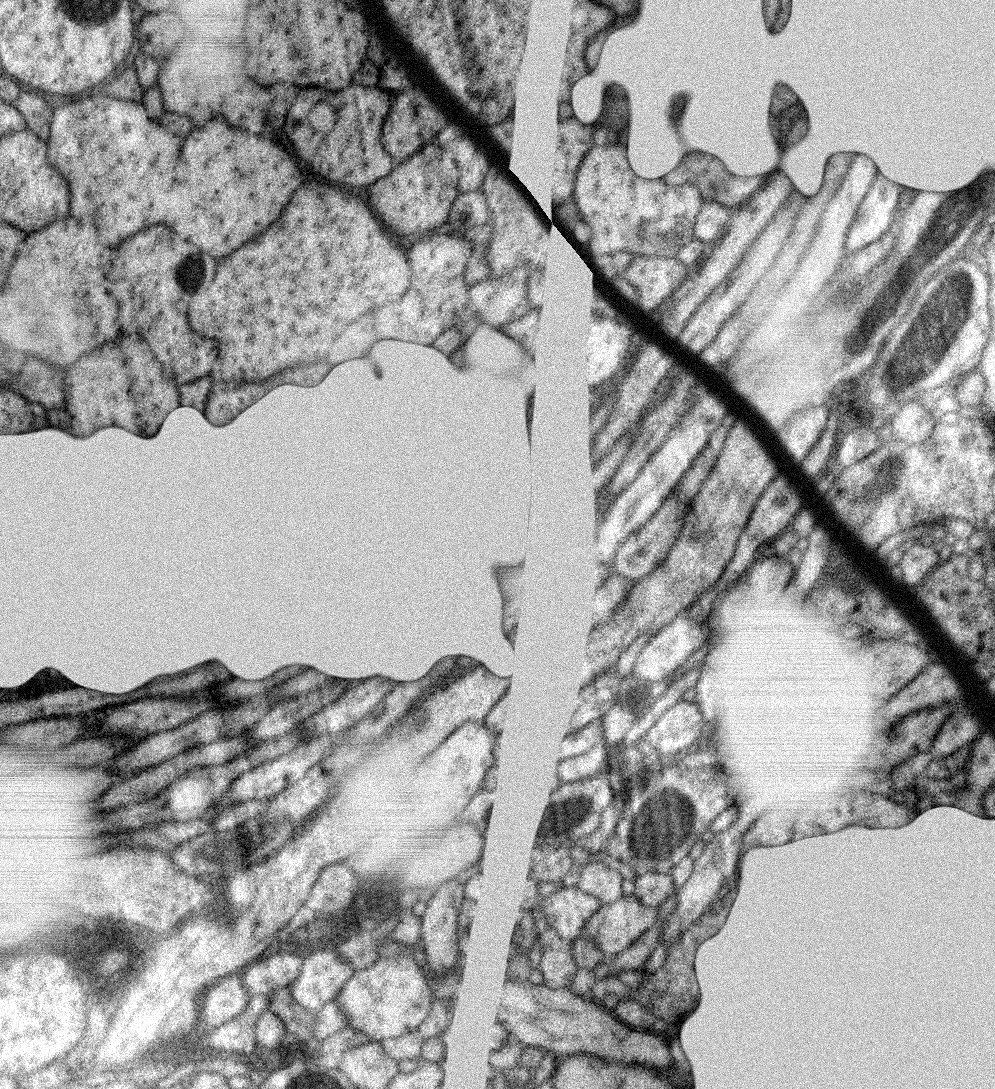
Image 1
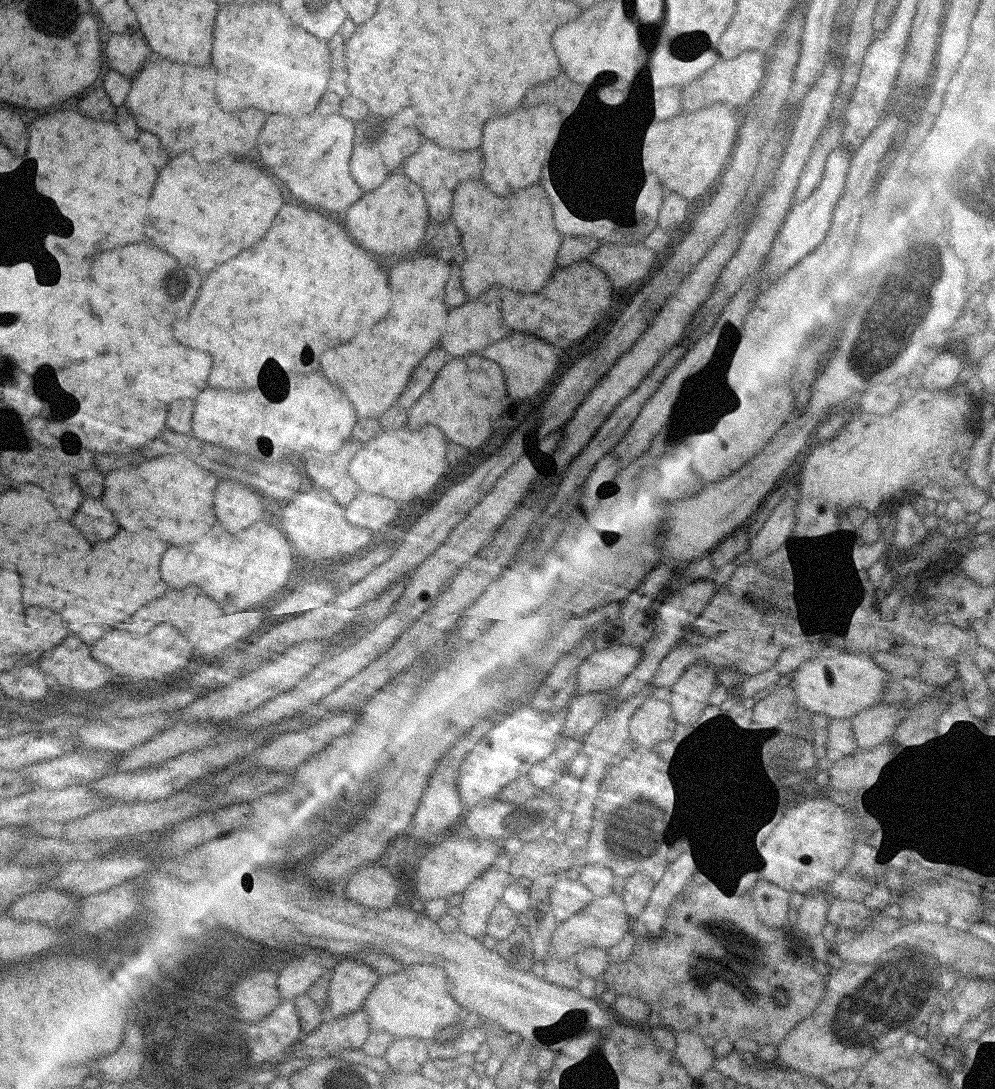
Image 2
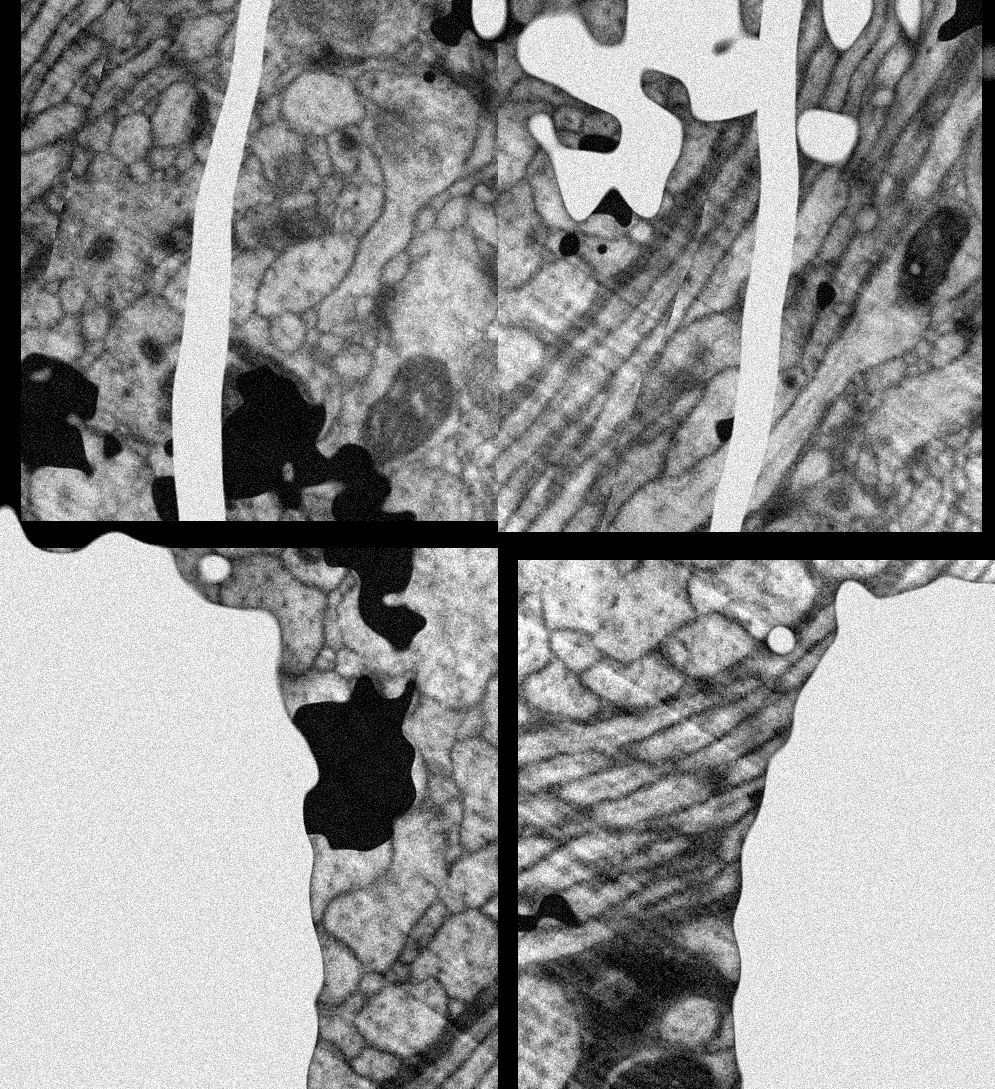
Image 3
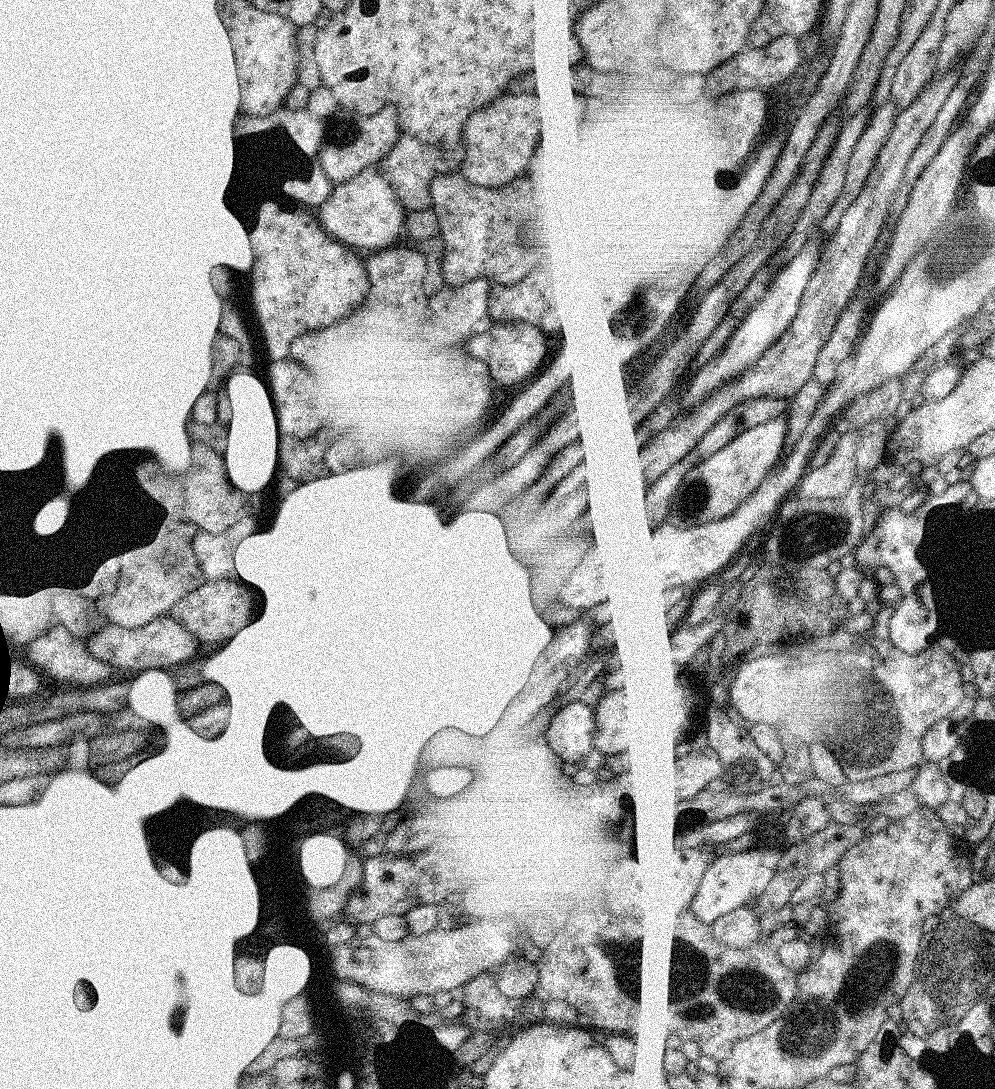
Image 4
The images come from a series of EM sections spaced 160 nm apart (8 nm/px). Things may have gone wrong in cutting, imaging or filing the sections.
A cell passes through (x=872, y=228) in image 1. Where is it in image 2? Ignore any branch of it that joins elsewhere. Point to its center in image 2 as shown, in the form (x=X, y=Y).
(x=808, y=222)

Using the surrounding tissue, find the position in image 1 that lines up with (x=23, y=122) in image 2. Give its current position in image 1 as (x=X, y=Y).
(x=44, y=103)

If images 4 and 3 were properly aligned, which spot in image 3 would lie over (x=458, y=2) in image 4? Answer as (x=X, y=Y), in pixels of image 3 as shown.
(x=470, y=564)

